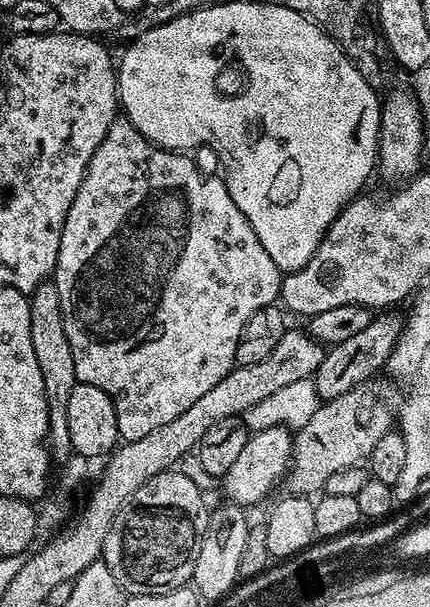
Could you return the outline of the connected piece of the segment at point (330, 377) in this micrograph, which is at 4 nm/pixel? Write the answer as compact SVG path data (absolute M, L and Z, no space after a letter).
M384 311L373 316L371 323L363 331L358 331L358 335L353 335L350 339L331 346L325 352L322 363L314 374L321 398L329 401L338 395L346 395L346 391L358 387L358 383L373 380L379 374L376 372L387 366L390 355L400 338L400 332L403 330L404 317L396 314L396 311Z

